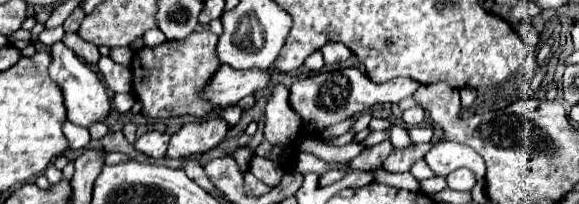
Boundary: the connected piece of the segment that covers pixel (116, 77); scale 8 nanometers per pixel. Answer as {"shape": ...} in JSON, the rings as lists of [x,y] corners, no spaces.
{"shape":[[[101,57],[99,61],[99,71],[107,83],[107,87],[115,93],[129,93],[133,87],[133,73],[131,67],[127,65],[117,65],[111,61],[111,57]]]}

